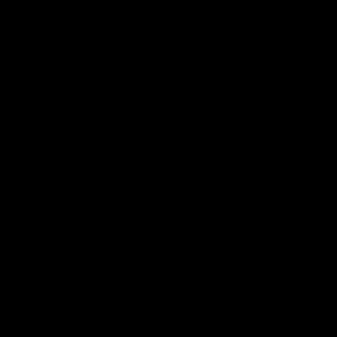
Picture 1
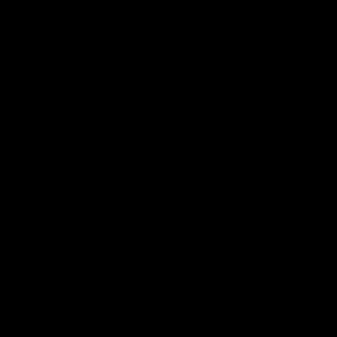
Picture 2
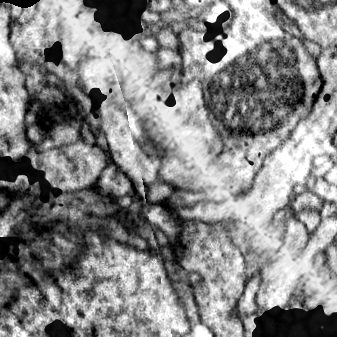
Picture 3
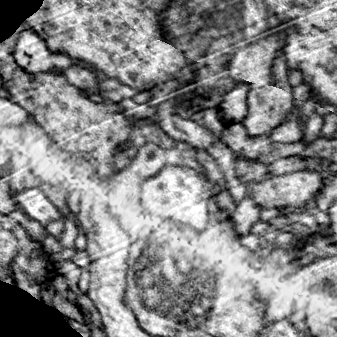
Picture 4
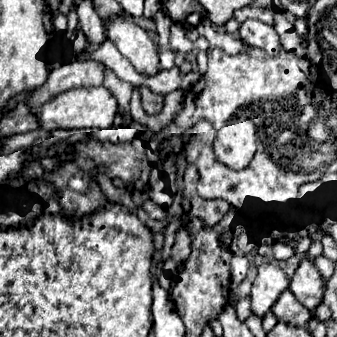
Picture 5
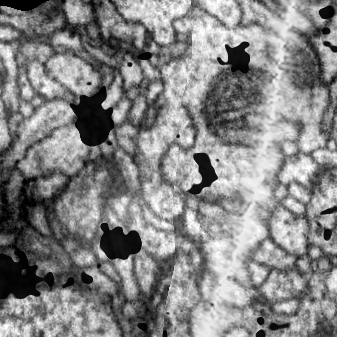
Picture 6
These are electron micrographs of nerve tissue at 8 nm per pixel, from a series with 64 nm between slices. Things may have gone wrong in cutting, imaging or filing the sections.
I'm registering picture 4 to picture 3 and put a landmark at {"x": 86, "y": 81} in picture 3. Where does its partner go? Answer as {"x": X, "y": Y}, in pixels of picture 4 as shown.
{"x": 325, "y": 156}

